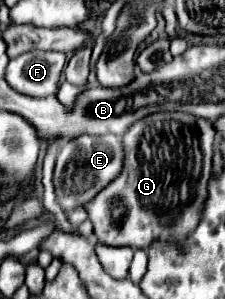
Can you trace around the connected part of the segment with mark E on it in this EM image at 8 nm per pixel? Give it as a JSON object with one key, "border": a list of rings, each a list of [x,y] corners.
{"border":[[[80,134],[66,142],[54,166],[54,194],[64,214],[90,202],[106,184],[110,184],[122,168],[122,138],[120,136],[90,136]]]}

